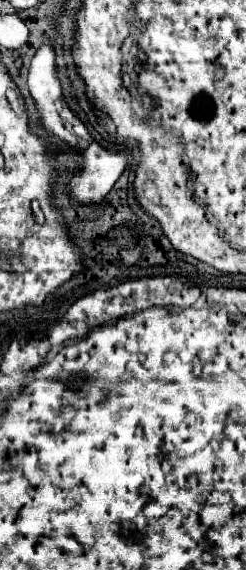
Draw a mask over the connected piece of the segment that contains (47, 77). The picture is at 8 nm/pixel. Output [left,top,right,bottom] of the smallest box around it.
[28,39,82,145]

